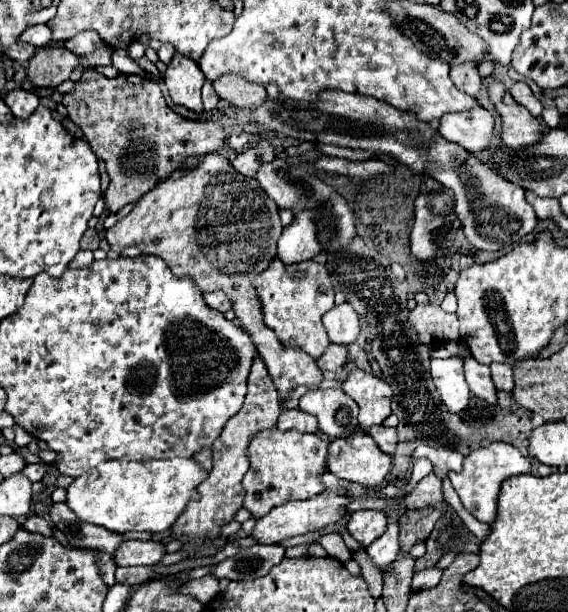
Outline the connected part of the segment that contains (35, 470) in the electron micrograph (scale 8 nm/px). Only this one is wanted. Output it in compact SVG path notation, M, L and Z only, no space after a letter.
M35 463L35 465L27 465L25 475L27 475L31 481L41 481L47 471L49 471L49 465L45 465L45 463Z

